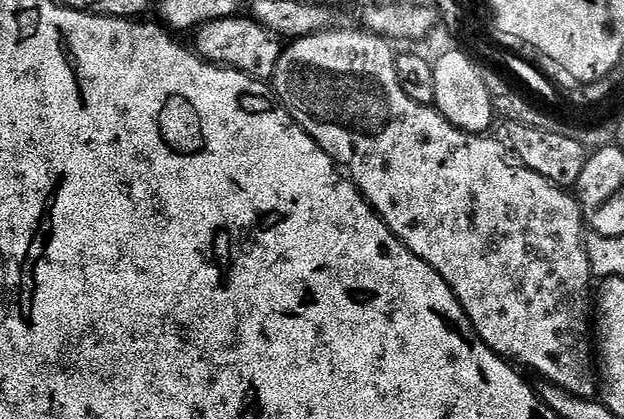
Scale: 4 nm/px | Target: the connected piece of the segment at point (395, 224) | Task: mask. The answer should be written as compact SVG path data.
M334 26L326 31L311 34L307 38L299 38L286 43L282 47L281 57L275 66L271 81L272 91L275 93L280 107L287 109L292 117L292 123L298 124L301 130L309 135L310 140L315 141L317 146L331 157L334 164L344 169L355 187L361 191L365 201L381 217L381 221L416 256L423 258L423 262L427 262L427 266L431 266L441 275L443 282L447 282L447 286L463 306L463 310L469 316L469 321L473 323L473 329L477 331L481 341L496 356L506 362L512 362L522 369L530 368L531 371L538 372L542 376L540 378L542 381L559 386L571 394L596 397L599 392L599 376L595 371L595 344L591 339L590 300L595 273L589 264L587 225L582 217L580 204L566 189L535 174L535 170L527 170L519 162L510 159L504 146L498 140L494 140L492 135L463 132L451 122L447 122L445 115L438 112L436 107L411 102L411 98L407 98L407 94L403 94L403 86L399 86L399 78L395 78L394 45L384 36L376 36L373 32L357 28Z

